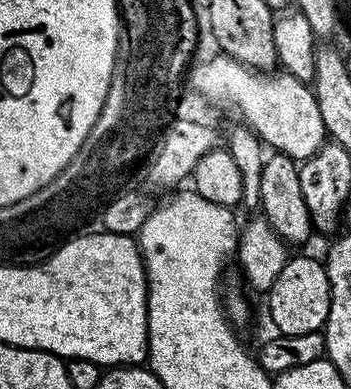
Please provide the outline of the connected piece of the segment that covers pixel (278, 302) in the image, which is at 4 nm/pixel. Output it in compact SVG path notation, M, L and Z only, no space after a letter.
M306 255L290 257L280 270L277 281L271 285L270 319L278 335L303 335L322 331L330 308L330 282L326 264L321 258L309 259Z

